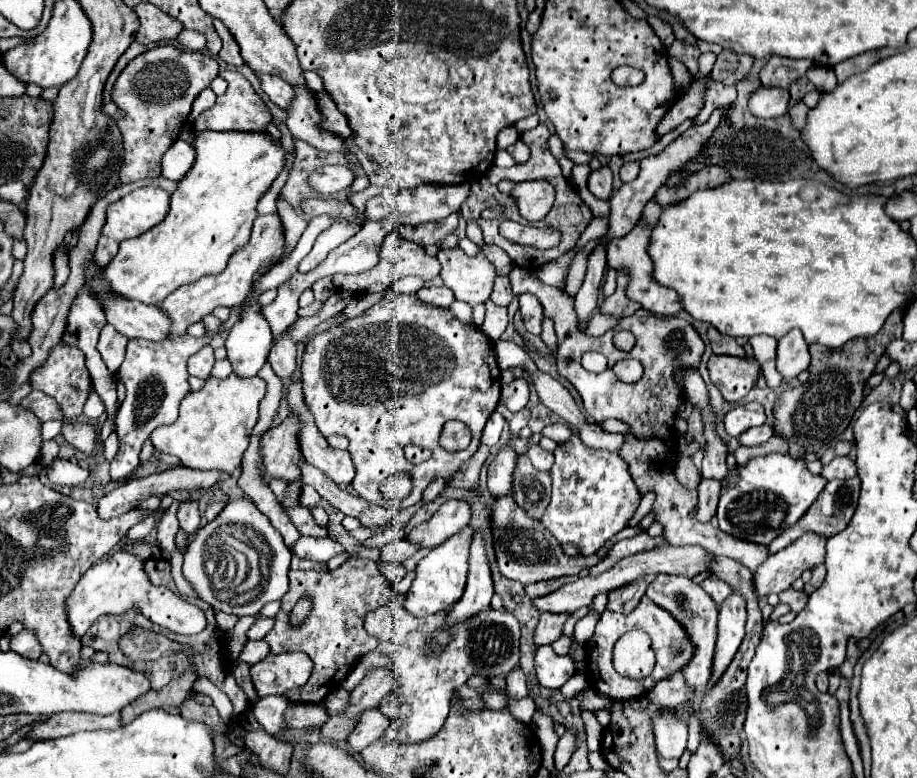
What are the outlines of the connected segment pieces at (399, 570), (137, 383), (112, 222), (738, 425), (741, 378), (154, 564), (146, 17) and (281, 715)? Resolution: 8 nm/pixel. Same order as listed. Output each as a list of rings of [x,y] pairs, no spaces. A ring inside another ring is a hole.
[[[379,562],[379,570],[381,570],[381,574],[383,574],[391,584],[401,582],[403,576],[405,576],[405,572],[407,572],[401,564],[393,564],[393,562]],[[383,564],[389,566],[389,568],[385,568],[385,574],[383,574]],[[393,578],[395,578],[395,580],[393,580]]]
[[[189,334],[183,336],[175,336],[173,342],[145,342],[145,340],[129,340],[127,352],[125,352],[125,360],[119,368],[119,378],[125,382],[127,394],[125,400],[121,402],[121,408],[117,412],[117,434],[119,434],[119,452],[111,462],[111,478],[113,480],[125,480],[137,466],[139,466],[139,452],[143,448],[143,442],[149,440],[151,432],[159,426],[165,424],[173,424],[177,420],[177,410],[181,400],[191,392],[189,388],[189,374],[187,372],[187,358],[195,352],[199,352],[203,346],[209,344],[209,338],[193,338]]]
[[[137,188],[131,194],[127,194],[125,198],[117,200],[115,204],[109,204],[107,224],[103,226],[103,232],[99,236],[99,244],[97,244],[97,250],[95,250],[95,262],[99,266],[109,264],[111,258],[117,254],[121,240],[141,236],[143,232],[157,226],[169,212],[169,200],[171,200],[171,194],[161,190],[161,188]]]
[[[747,402],[739,404],[725,416],[725,430],[731,436],[741,436],[745,430],[765,424],[765,420],[765,408],[759,402]]]
[[[711,356],[709,376],[711,382],[723,392],[727,402],[739,402],[755,384],[761,368],[755,360],[733,356]]]
[[[162,558],[148,559],[144,566],[152,584],[157,586],[164,585],[174,593],[178,592],[171,574],[171,566],[167,560]]]
[[[139,4],[135,8],[139,20],[141,20],[141,28],[135,34],[135,40],[139,44],[153,44],[159,40],[175,40],[183,26],[177,18],[169,18],[169,14],[165,14],[163,10],[159,10],[153,4]]]
[[[283,696],[277,698],[259,698],[259,702],[255,704],[255,718],[261,724],[261,728],[271,734],[271,736],[279,736],[281,732],[289,730],[287,722],[285,722],[285,710],[289,708],[289,700]]]

